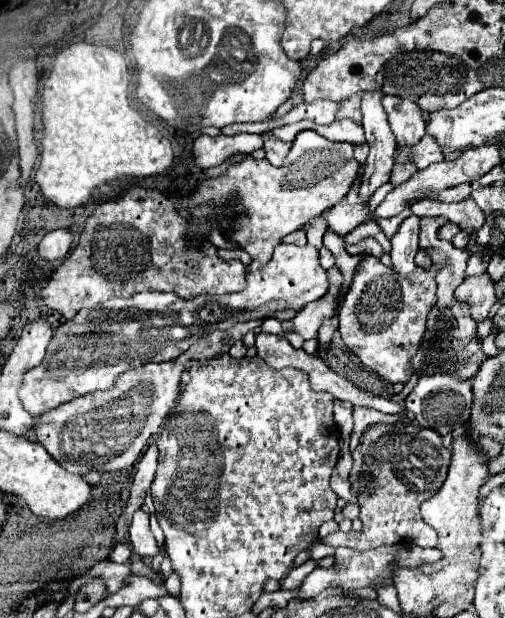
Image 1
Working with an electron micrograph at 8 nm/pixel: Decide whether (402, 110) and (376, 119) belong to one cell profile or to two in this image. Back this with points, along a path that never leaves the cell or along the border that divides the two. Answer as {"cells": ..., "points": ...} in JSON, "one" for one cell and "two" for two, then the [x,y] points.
{"cells":"two","points":[[384,95],[381,103],[387,114],[392,134],[396,137],[397,154],[395,155],[395,164]]}

